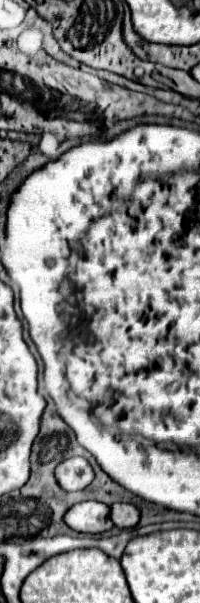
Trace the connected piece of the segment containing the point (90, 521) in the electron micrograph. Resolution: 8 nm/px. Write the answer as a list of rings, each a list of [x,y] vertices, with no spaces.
[[[80,502],[74,504],[66,514],[64,522],[82,534],[100,534],[110,530],[114,524],[108,516],[108,506],[102,502]]]

